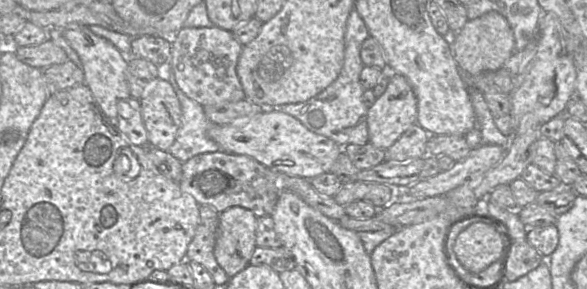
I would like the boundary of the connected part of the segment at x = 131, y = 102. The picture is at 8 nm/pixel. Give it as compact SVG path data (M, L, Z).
M130 96L120 102L117 127L130 144L135 146L148 144L147 132L141 116L140 99Z

